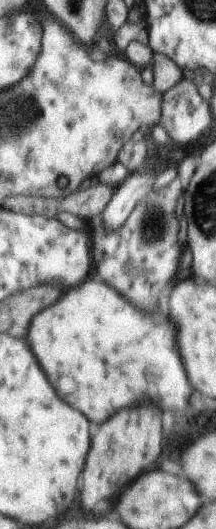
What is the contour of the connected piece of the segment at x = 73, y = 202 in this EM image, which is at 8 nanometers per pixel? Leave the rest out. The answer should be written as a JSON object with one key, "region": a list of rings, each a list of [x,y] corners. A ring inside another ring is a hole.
{"region":[[[106,183],[69,194],[66,198],[55,199],[48,209],[44,210],[49,216],[58,216],[58,212],[74,214],[85,223],[91,218],[103,214],[110,200],[114,198],[115,188]]]}

